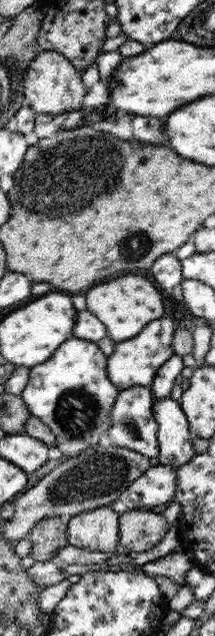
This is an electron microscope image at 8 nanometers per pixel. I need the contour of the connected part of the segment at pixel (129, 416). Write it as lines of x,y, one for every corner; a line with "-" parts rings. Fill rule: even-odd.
133,386
119,391
118,397
110,410
110,431
113,446
122,447
148,458
159,457
159,444
157,441
157,423
154,419
152,406
154,394
146,386

